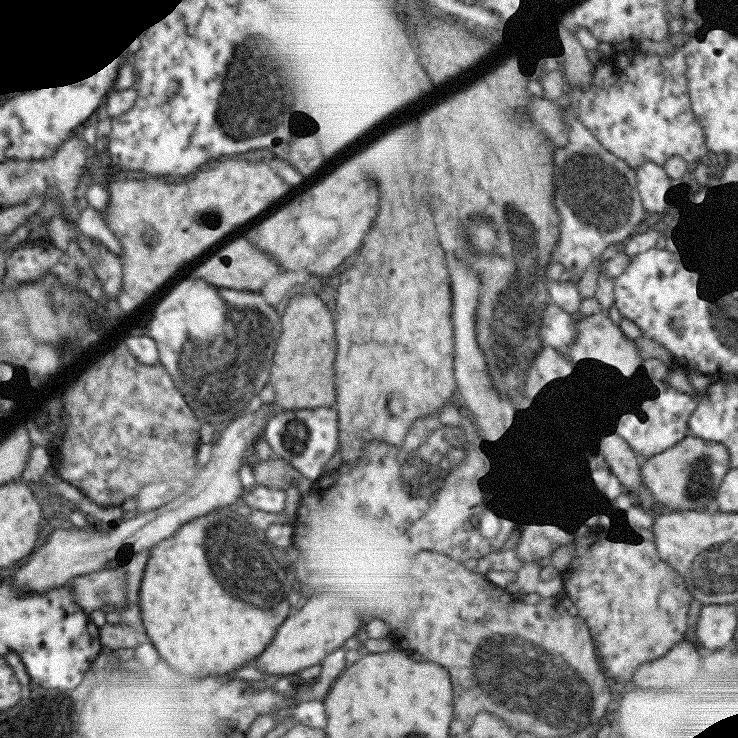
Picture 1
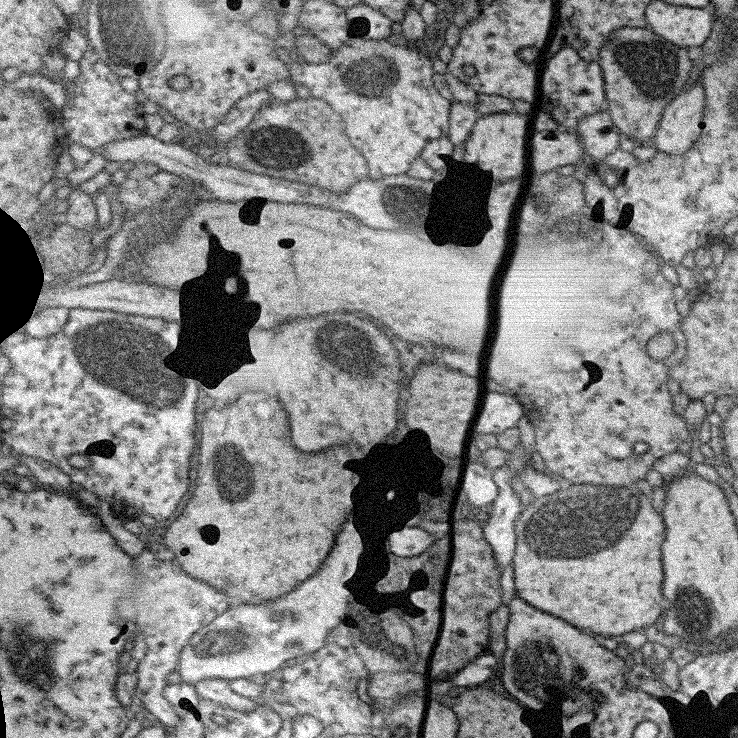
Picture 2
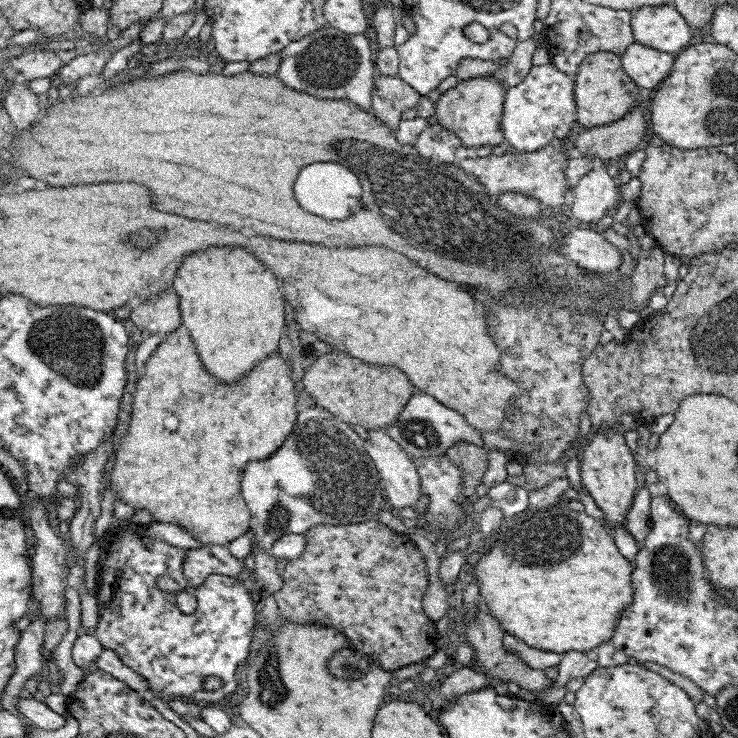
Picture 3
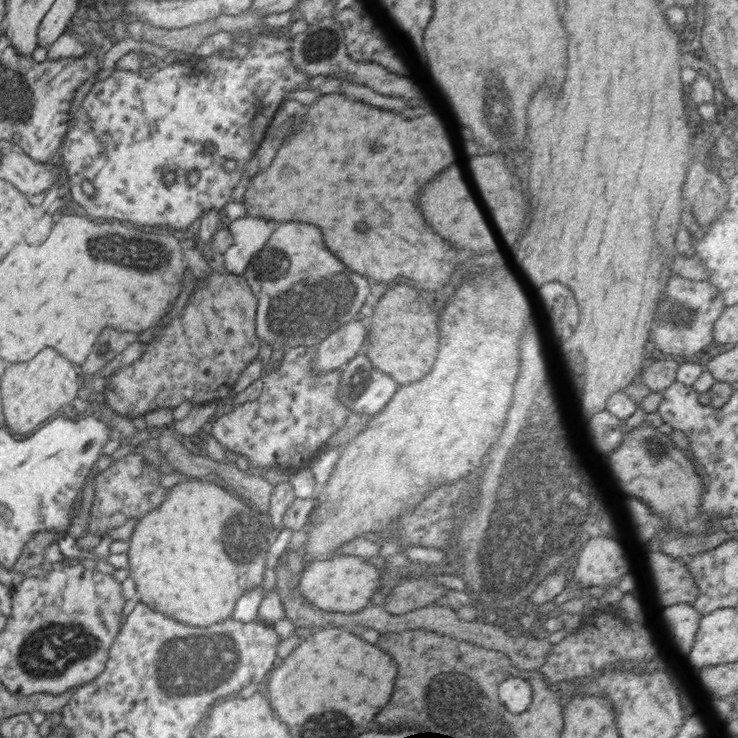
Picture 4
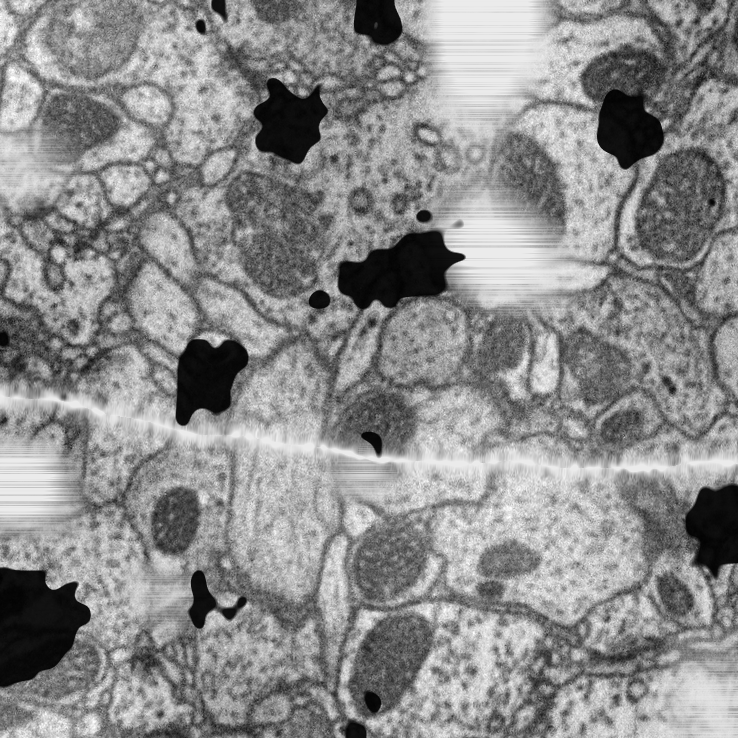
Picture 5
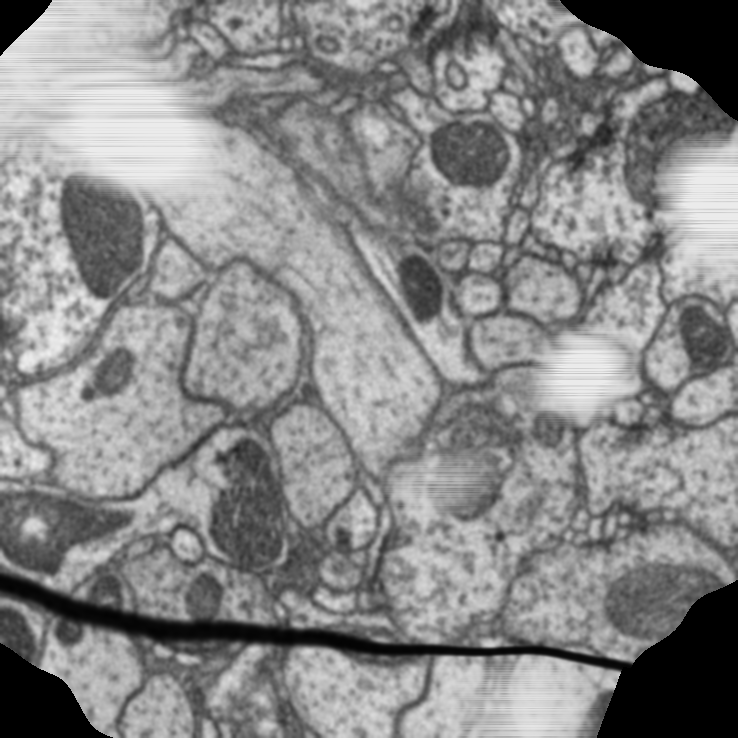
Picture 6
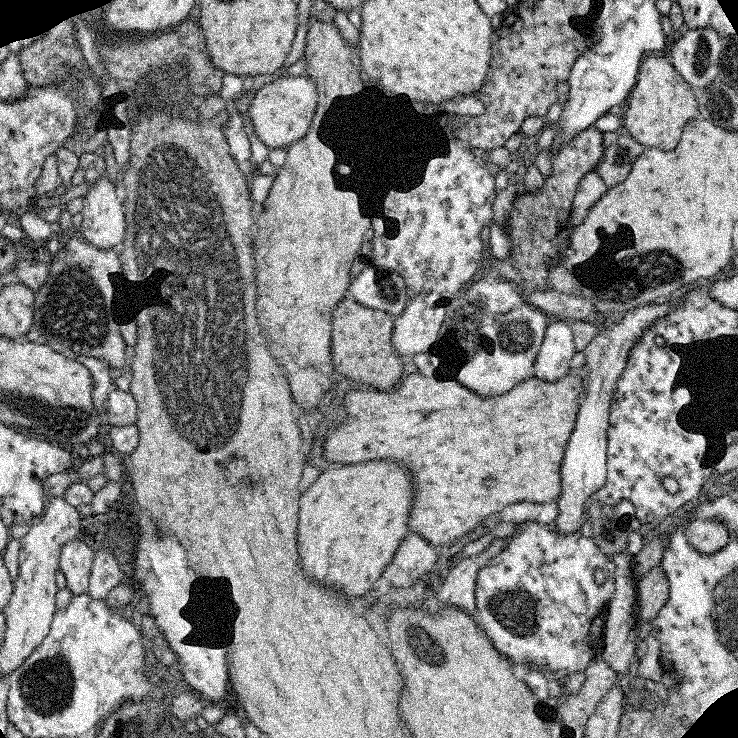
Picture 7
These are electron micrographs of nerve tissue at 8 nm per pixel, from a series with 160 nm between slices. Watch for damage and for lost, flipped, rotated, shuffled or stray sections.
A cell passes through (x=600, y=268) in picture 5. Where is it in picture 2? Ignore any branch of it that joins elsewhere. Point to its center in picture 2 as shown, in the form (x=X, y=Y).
(x=500, y=531)

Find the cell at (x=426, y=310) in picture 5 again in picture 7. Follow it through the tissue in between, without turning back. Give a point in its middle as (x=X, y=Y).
(x=360, y=350)

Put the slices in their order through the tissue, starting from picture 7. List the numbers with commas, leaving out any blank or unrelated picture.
7, 4, 3, 1, 6, 2, 5

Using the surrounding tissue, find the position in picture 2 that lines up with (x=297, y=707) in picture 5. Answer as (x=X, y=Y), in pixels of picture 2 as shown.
(x=84, y=267)

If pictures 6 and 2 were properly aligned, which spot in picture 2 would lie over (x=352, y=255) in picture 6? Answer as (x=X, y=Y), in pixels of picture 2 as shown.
(x=353, y=228)

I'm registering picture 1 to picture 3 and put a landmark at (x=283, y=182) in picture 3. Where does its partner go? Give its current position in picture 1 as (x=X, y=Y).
(x=467, y=191)

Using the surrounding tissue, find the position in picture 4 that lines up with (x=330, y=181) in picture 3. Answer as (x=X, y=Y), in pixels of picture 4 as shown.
(x=560, y=316)

